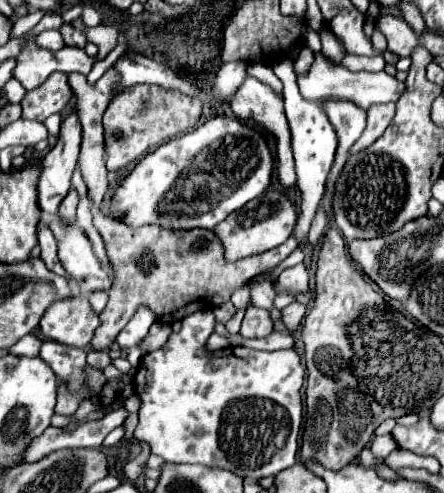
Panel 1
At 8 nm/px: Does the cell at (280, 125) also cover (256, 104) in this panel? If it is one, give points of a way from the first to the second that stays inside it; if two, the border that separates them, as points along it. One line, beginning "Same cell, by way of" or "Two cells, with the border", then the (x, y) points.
Same cell, by way of (255, 113)

